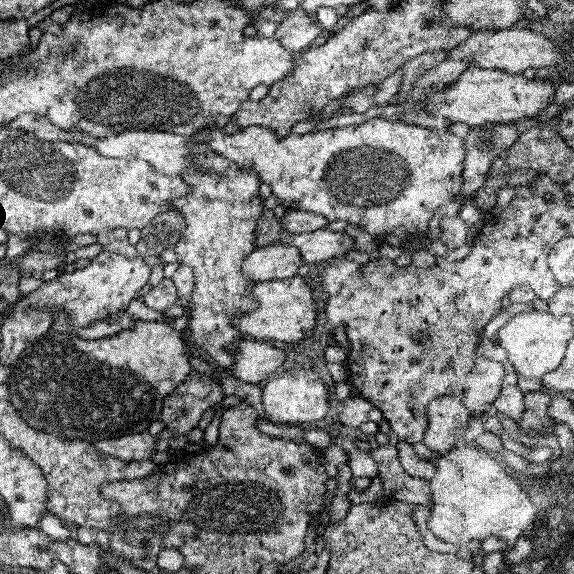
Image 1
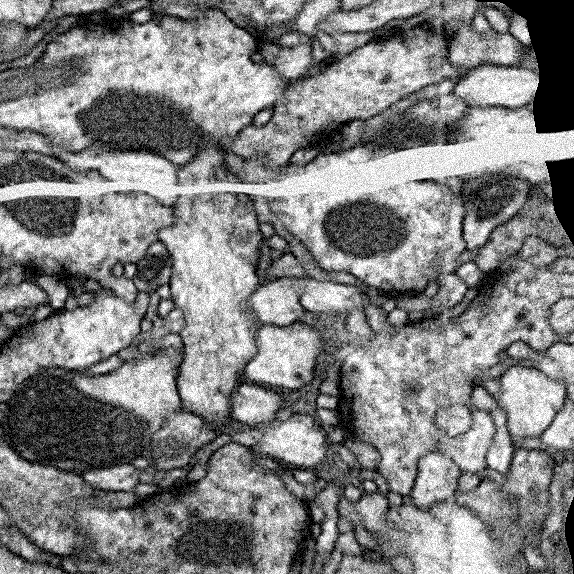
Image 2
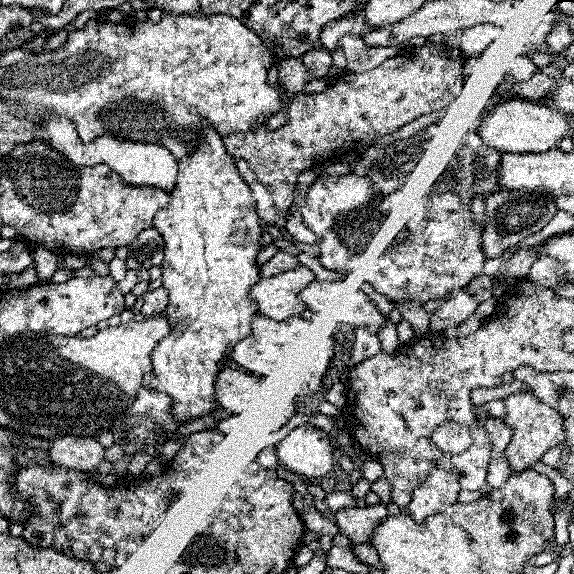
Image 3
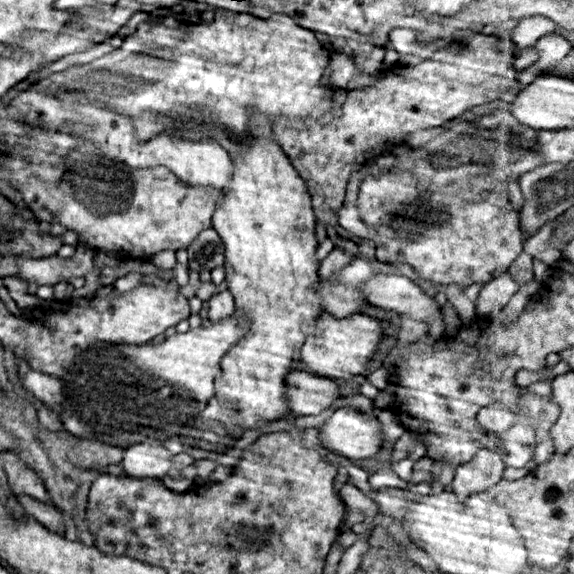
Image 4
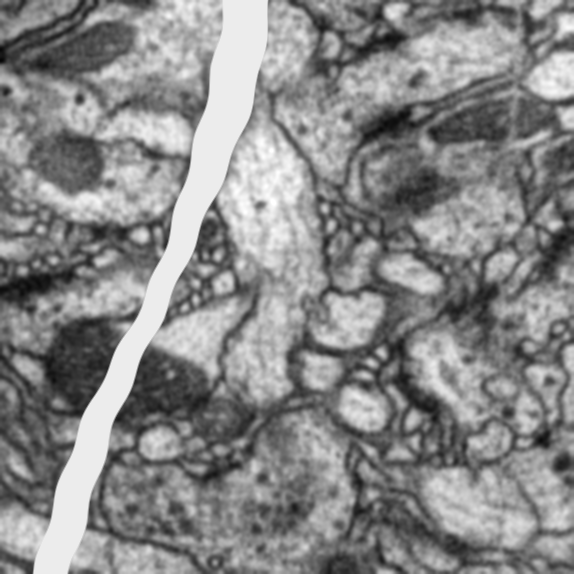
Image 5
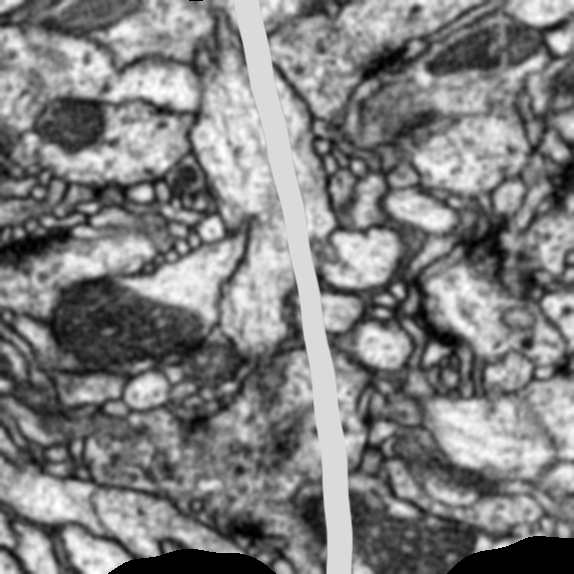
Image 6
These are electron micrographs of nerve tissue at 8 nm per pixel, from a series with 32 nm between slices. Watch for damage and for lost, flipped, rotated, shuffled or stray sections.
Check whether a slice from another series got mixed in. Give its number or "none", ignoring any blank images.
none

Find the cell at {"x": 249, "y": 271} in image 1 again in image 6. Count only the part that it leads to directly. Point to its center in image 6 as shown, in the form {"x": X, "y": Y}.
{"x": 368, "y": 211}

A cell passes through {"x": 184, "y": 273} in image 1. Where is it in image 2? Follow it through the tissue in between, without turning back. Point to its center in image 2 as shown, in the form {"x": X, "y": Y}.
{"x": 175, "y": 322}

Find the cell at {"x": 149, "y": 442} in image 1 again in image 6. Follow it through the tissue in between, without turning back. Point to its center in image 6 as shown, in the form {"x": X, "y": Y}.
{"x": 148, "y": 392}

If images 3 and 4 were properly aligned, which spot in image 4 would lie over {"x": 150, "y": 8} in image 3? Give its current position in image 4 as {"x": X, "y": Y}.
{"x": 203, "y": 10}

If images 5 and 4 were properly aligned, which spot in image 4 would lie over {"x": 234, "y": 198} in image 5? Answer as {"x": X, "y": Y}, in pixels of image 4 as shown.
{"x": 232, "y": 218}

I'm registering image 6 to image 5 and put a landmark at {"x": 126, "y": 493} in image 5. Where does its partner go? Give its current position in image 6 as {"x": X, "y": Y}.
{"x": 109, "y": 442}

